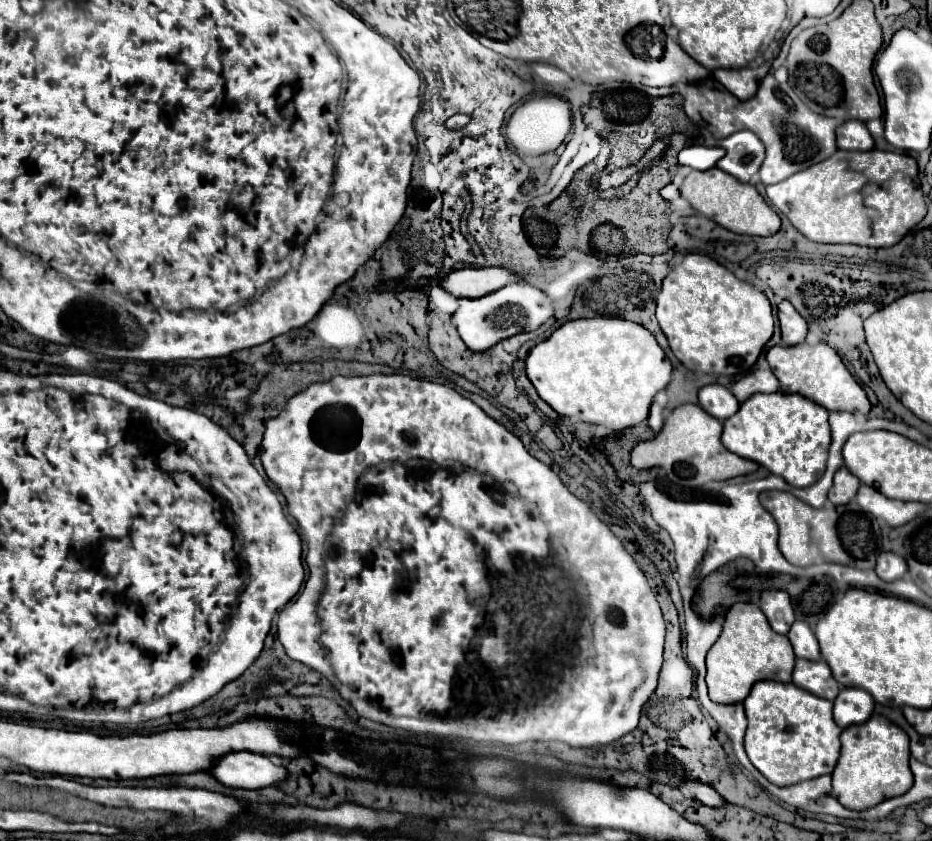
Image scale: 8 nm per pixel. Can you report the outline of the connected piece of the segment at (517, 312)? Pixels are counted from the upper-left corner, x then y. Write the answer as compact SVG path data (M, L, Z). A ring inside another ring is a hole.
M518 282L518 284L508 284L482 298L474 300L460 298L456 316L458 316L458 332L460 338L466 342L466 346L474 352L484 352L490 346L498 344L498 340L540 328L550 316L554 316L554 306L552 300L540 288Z

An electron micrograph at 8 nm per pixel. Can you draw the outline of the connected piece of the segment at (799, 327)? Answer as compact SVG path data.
M782 300L778 304L778 322L780 322L780 330L782 330L782 340L788 346L800 344L806 338L806 322L802 320L802 316L796 312L796 308L788 302Z

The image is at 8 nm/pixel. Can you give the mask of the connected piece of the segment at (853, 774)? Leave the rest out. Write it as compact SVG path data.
M874 714L866 724L848 726L842 736L842 754L832 772L832 796L850 810L866 810L882 800L904 794L912 788L914 776L910 772L910 744L908 734L892 724L886 716Z

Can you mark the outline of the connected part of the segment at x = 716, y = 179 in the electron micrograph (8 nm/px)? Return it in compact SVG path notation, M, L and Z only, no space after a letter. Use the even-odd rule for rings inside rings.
M710 168L704 172L692 170L682 180L680 194L692 204L694 210L714 220L716 224L728 228L730 232L746 236L772 236L780 230L780 216L766 204L758 190L752 184L744 184L718 168Z

